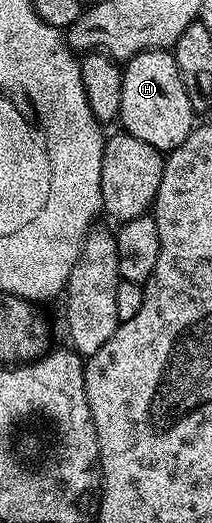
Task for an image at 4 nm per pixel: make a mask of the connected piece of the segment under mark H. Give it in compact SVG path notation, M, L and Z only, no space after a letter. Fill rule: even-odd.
M152 49L137 53L124 62L119 125L124 132L135 135L135 139L143 139L143 143L151 143L151 147L162 151L179 147L179 143L191 135L195 127L195 114L172 52Z

